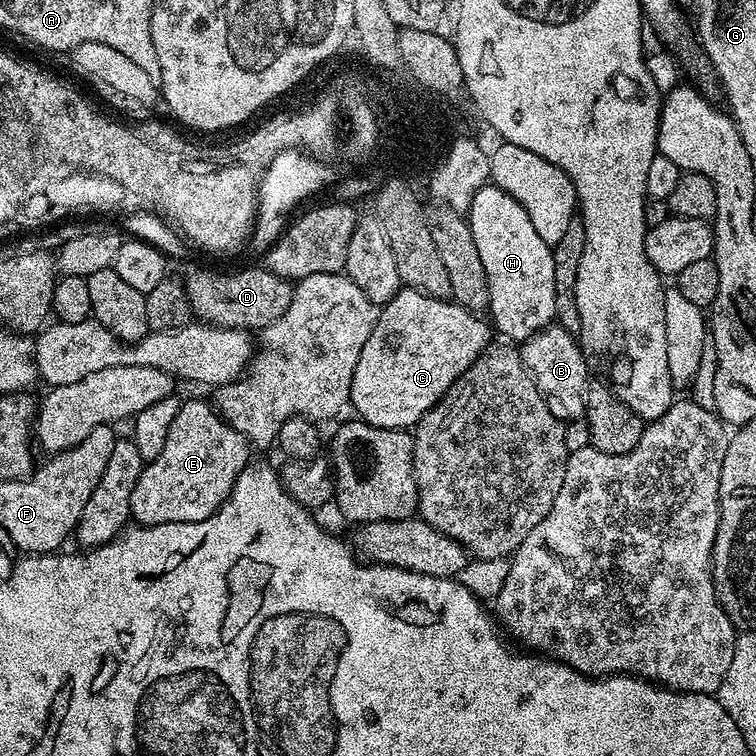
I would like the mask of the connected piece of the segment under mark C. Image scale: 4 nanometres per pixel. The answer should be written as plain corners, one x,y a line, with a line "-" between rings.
401,287
388,303
379,309
374,330
362,346
358,366
350,386
350,408
359,419
375,428
415,429
416,423
450,390
450,386
489,347
494,336
487,319
463,308
449,298
439,300
413,288

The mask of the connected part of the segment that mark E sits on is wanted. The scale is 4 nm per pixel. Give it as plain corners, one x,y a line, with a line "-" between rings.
185,399
174,418
174,423
170,426
170,434
166,434
166,446
162,446
162,454
145,463
138,478
138,486
134,486
130,494
131,519
137,525
147,526
174,522
202,522
210,518
234,490
234,482
240,471
248,467
248,451
248,439
238,434
234,426
227,424
209,401
207,404
204,400

